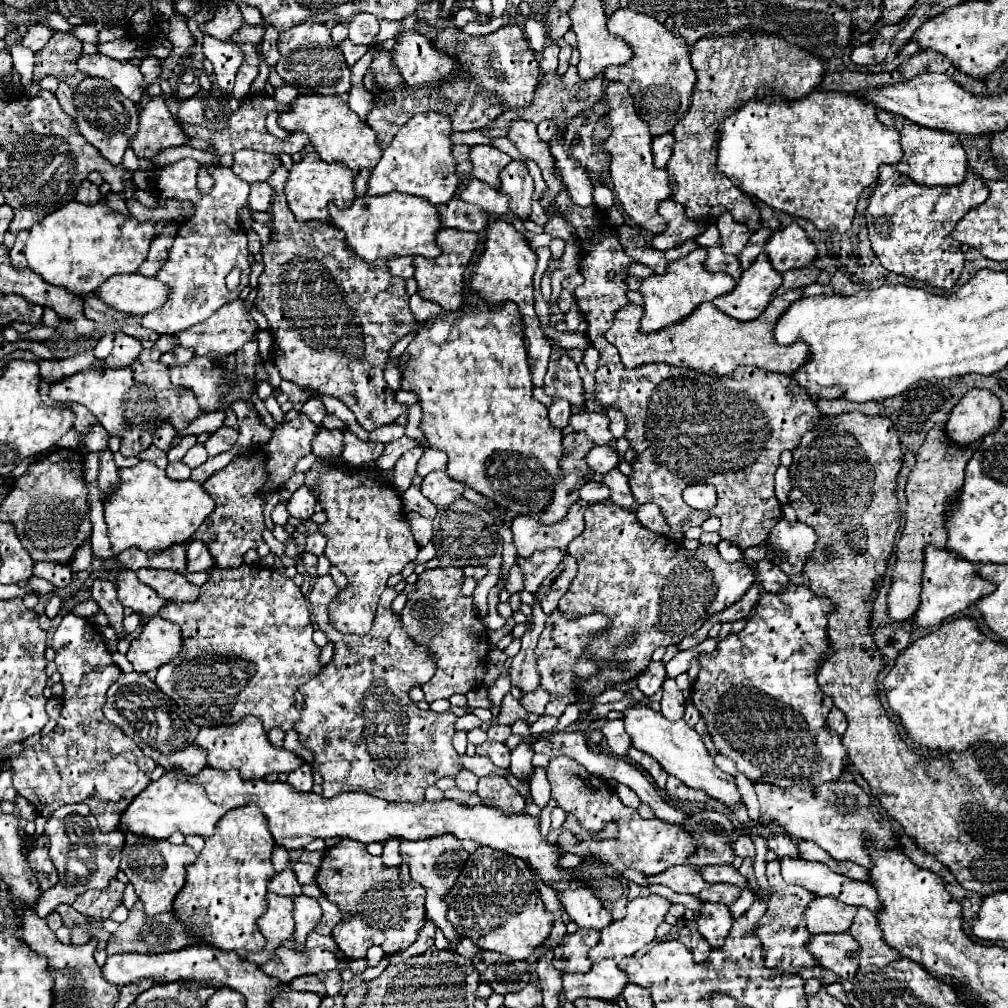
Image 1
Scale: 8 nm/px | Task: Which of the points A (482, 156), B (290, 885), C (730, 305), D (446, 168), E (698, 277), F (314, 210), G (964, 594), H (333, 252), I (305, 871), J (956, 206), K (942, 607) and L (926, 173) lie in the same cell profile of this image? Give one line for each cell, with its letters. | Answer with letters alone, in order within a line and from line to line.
A
B
C
D
E
F
G K
H
I
J
L

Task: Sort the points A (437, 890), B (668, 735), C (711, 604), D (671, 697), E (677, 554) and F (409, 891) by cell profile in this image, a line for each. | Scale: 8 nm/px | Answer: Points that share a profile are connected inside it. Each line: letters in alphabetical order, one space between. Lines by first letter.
A
B
C E
D
F

